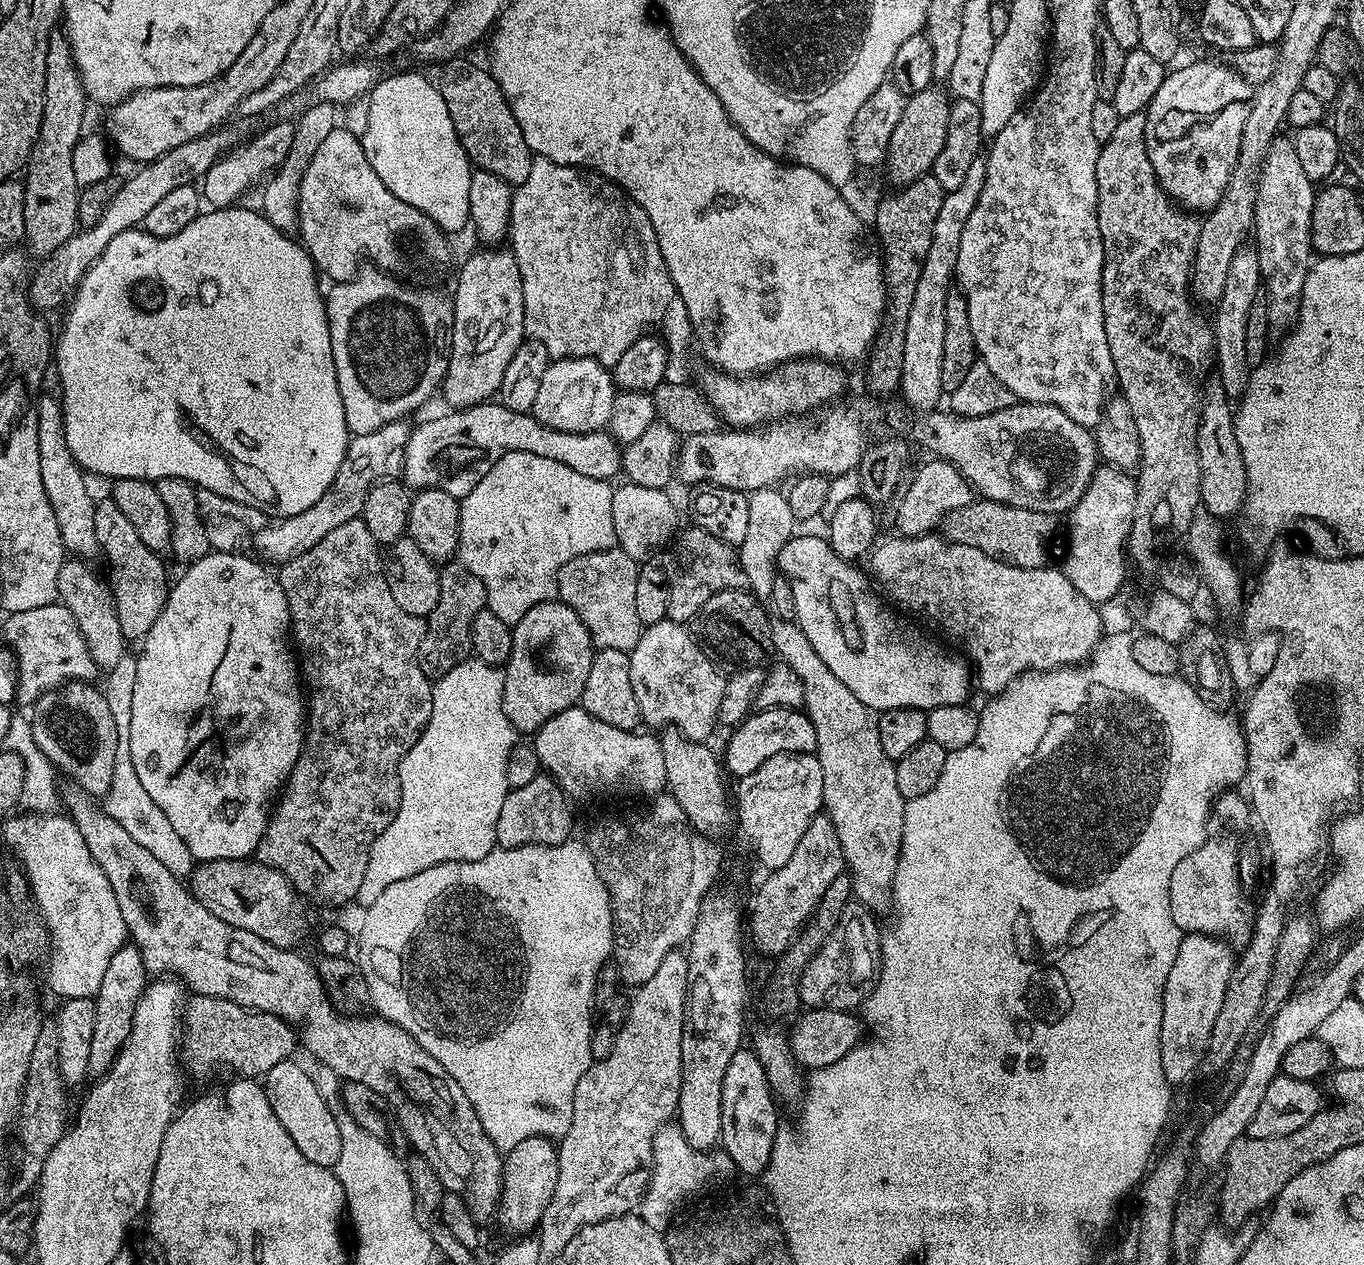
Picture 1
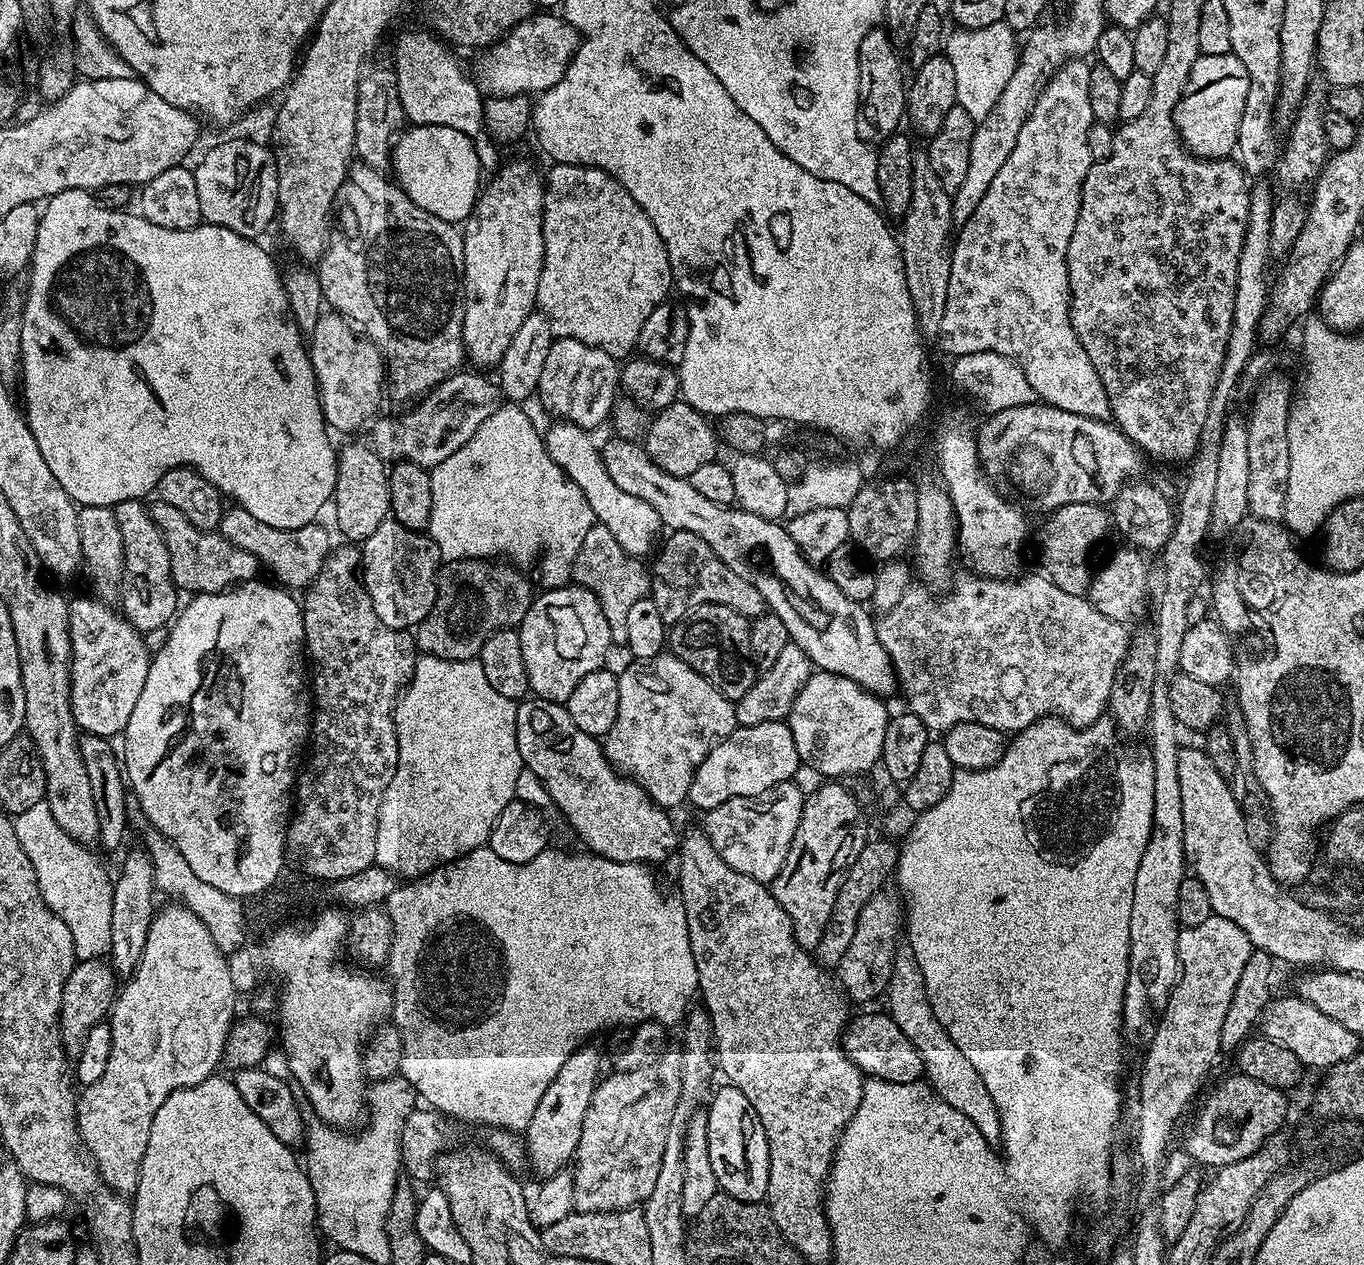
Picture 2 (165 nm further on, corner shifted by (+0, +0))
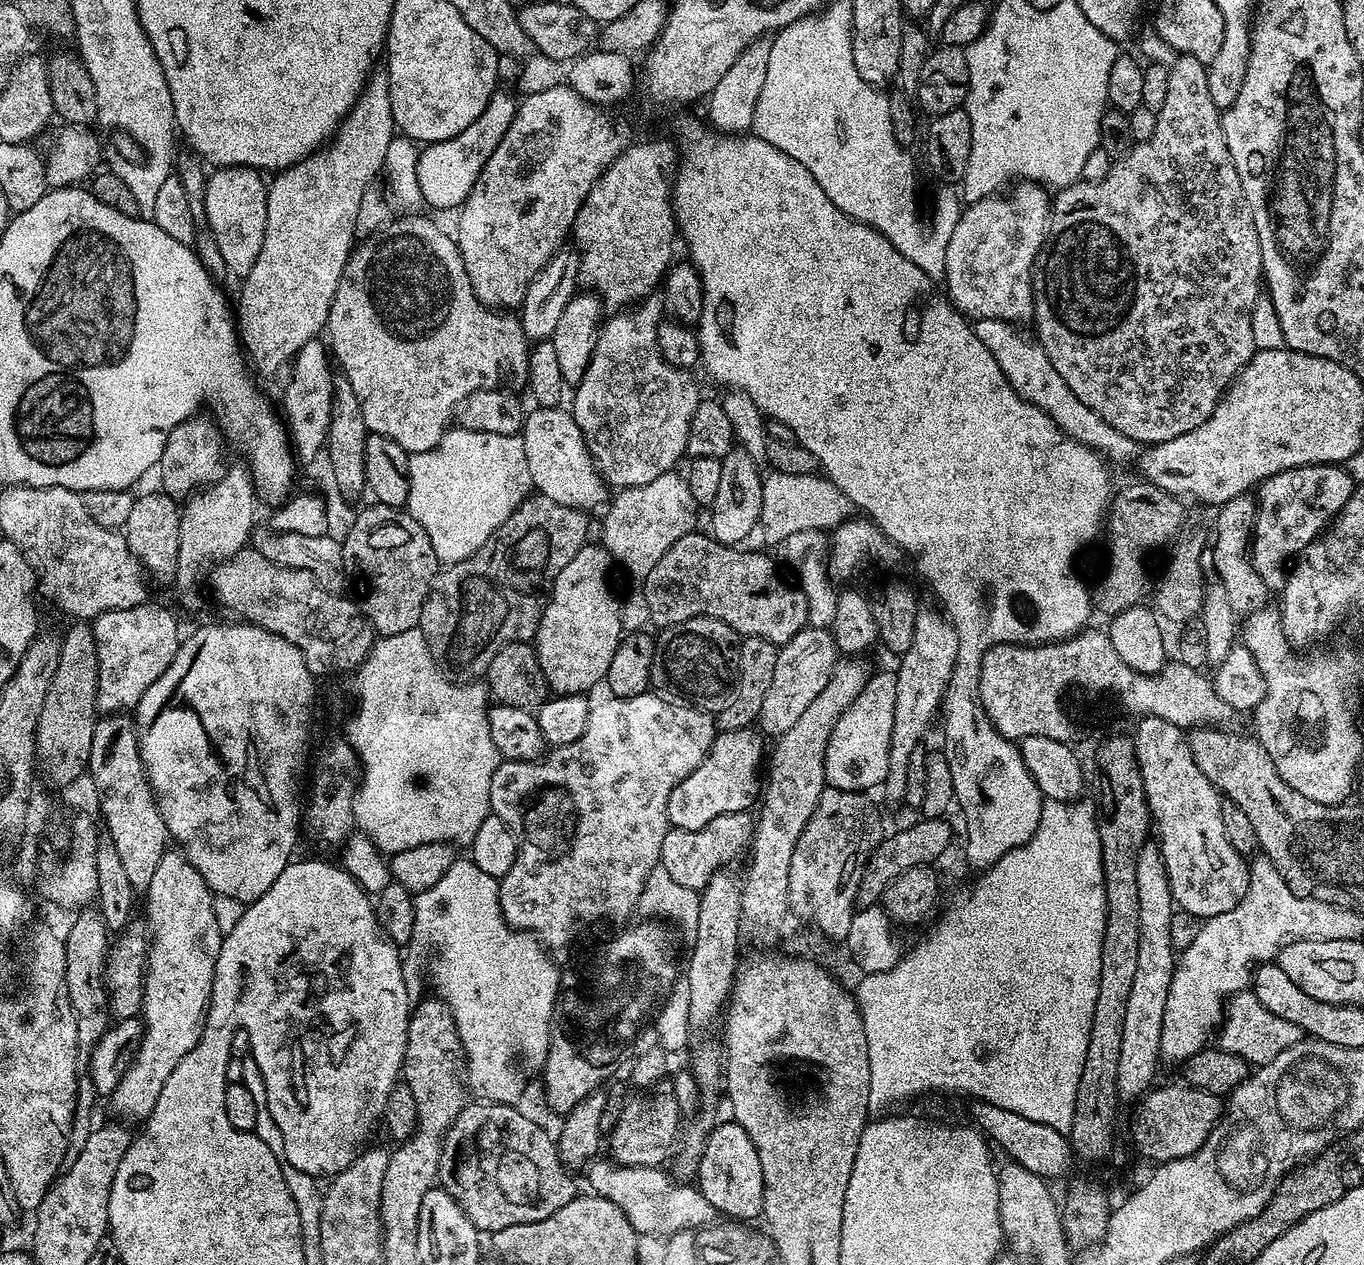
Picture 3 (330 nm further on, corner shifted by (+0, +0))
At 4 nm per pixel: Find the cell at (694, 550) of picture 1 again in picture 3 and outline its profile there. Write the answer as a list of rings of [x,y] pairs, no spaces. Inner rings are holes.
[[[700,530],[688,532],[650,570],[648,576],[643,577],[642,591],[646,598],[646,606],[650,606],[650,621],[657,624],[657,629],[663,630],[686,622],[695,616],[709,616],[726,622],[741,637],[761,636],[766,642],[777,646],[790,642],[794,634],[809,627],[807,598],[803,590],[791,580],[783,580],[776,564],[764,552],[739,552],[736,546],[720,544],[711,534],[703,536]]]

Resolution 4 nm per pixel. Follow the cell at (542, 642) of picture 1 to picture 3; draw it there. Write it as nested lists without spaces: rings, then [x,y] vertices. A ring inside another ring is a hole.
[[[599,543],[584,545],[558,574],[552,584],[552,595],[540,619],[534,647],[536,657],[553,693],[574,696],[587,693],[603,681],[610,670],[610,661],[620,645],[620,605],[608,585],[608,567],[614,561]]]

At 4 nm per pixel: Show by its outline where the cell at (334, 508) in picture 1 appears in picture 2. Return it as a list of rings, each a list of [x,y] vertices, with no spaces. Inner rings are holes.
[[[476,370],[464,371],[453,372],[423,399],[413,403],[409,412],[404,412],[401,416],[381,415],[371,425],[370,445],[373,451],[385,462],[409,460],[431,470],[446,462],[450,454],[466,446],[466,442],[474,438],[478,426],[482,426],[482,422],[486,422],[486,418],[490,418],[490,414],[500,408],[502,395],[500,386],[491,379],[488,381],[484,377],[487,375]]]

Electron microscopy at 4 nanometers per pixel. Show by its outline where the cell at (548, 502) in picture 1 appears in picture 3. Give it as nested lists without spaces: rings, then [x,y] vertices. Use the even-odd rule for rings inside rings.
[[[459,426],[445,432],[444,437],[438,442],[436,448],[431,448],[428,452],[414,452],[409,455],[408,481],[410,482],[410,494],[408,495],[406,511],[418,522],[418,526],[422,526],[422,530],[426,530],[426,534],[430,538],[430,546],[434,546],[434,554],[437,561],[444,566],[457,564],[473,556],[491,538],[494,530],[498,530],[498,526],[502,526],[502,522],[506,522],[506,518],[510,518],[510,514],[514,514],[514,510],[519,508],[533,491],[529,467],[526,466],[526,452],[523,450],[523,438],[520,434],[511,436],[510,434],[468,432]]]

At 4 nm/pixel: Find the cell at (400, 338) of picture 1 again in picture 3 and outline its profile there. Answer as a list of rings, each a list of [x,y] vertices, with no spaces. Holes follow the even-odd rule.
[[[317,338],[306,342],[306,346],[302,346],[302,350],[298,350],[294,359],[291,361],[290,369],[292,368],[292,377],[288,380],[288,385],[284,388],[284,412],[282,408],[282,416],[286,421],[286,427],[290,433],[291,439],[297,445],[314,444],[320,446],[325,443],[327,428],[330,426],[331,404],[333,392],[334,368],[330,363],[330,352],[326,347],[323,339]]]

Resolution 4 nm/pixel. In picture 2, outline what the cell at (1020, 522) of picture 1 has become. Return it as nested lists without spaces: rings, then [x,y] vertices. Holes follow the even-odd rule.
[[[1082,502],[1055,509],[1040,528],[1040,564],[1054,586],[1062,586],[1066,594],[1087,597],[1092,585],[1094,563],[1092,551],[1096,543],[1110,532],[1110,512],[1105,505]]]

